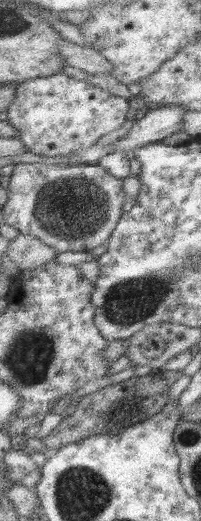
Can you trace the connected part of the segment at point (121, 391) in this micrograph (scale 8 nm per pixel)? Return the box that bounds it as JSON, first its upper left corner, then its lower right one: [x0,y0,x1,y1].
[41,369,182,452]

